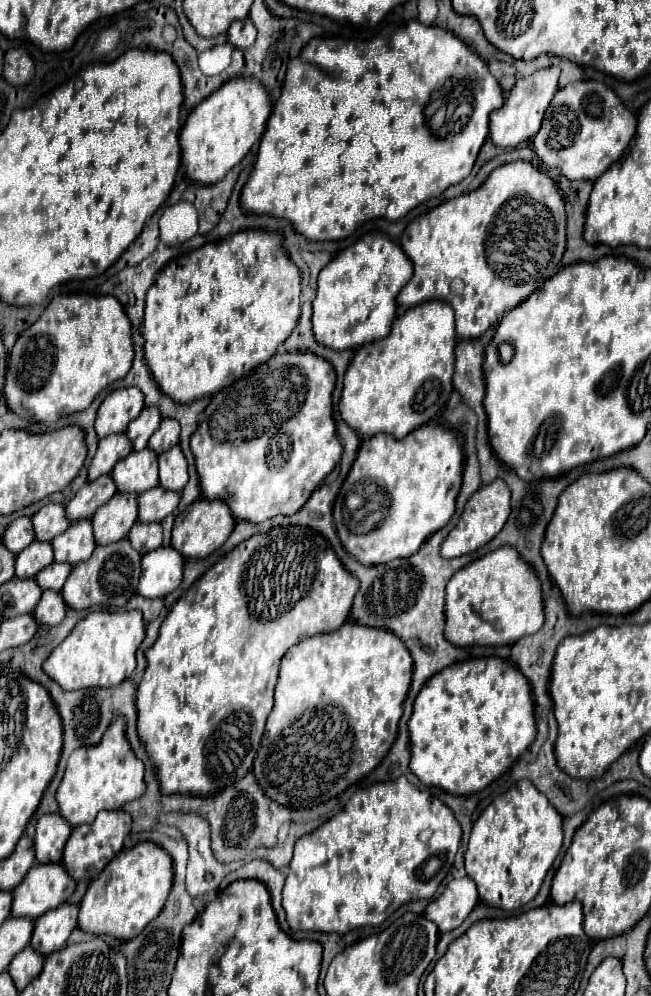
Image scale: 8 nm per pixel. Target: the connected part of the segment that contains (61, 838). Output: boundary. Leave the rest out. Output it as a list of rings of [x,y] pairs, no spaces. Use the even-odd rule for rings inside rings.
[[[59,813],[41,815],[35,833],[37,863],[59,863],[63,859],[65,843],[71,835],[71,825]]]

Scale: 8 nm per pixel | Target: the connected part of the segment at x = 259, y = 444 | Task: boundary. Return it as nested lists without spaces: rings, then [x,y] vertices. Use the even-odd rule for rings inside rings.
[[[305,349],[275,353],[269,361],[253,369],[253,373],[243,375],[233,385],[215,393],[191,437],[191,451],[195,455],[203,497],[225,499],[233,517],[251,523],[263,523],[271,517],[299,511],[343,455],[333,421],[333,389],[333,365]]]

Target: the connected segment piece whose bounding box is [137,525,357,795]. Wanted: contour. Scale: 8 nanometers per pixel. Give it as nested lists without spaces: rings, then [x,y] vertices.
[[[283,525],[283,527],[275,527],[271,531],[253,535],[251,539],[239,543],[231,553],[227,553],[221,561],[217,561],[207,573],[203,573],[189,587],[189,591],[171,607],[169,615],[161,623],[159,639],[155,641],[155,645],[145,653],[147,669],[137,687],[137,711],[139,711],[137,731],[139,731],[139,737],[145,741],[151,761],[157,767],[157,775],[159,775],[163,793],[215,795],[251,771],[255,753],[259,749],[261,737],[265,731],[267,715],[273,709],[273,691],[275,691],[275,685],[279,679],[281,657],[289,651],[289,647],[293,647],[295,643],[299,643],[305,637],[339,629],[349,619],[353,595],[357,595],[357,579],[353,579],[353,575],[349,575],[349,571],[345,571],[343,563],[337,559],[335,551],[329,547],[329,543],[325,541],[325,537],[321,533],[313,531],[311,527],[301,527],[301,525]]]

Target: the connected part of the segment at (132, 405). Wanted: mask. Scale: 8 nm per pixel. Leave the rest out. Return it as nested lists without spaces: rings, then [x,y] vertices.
[[[125,387],[111,391],[101,403],[95,419],[95,431],[99,437],[111,433],[123,433],[139,411],[143,409],[143,397],[137,387]]]

